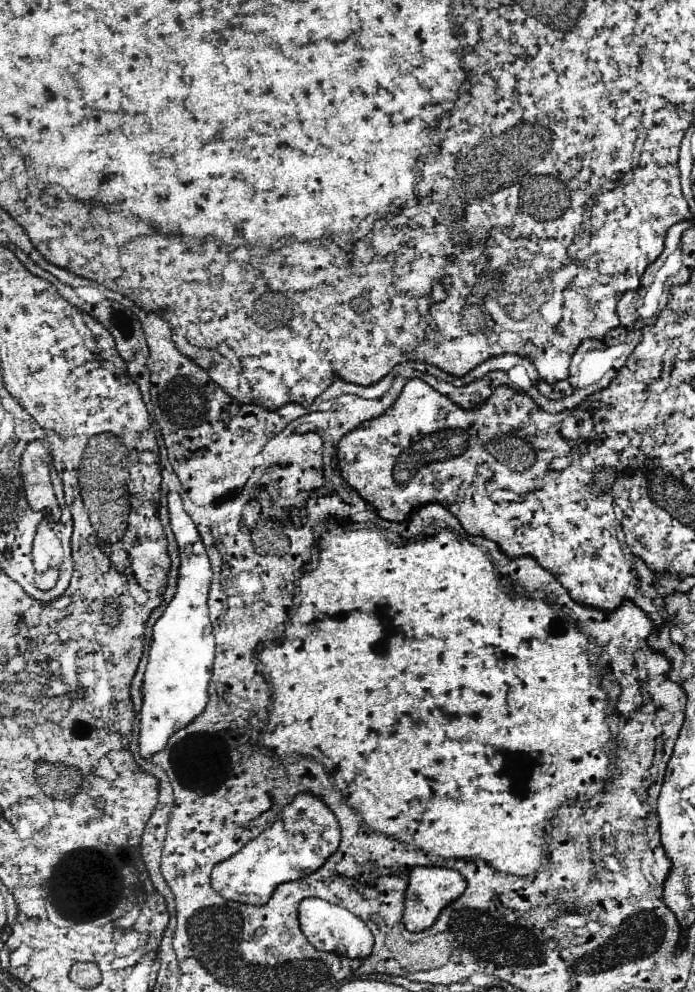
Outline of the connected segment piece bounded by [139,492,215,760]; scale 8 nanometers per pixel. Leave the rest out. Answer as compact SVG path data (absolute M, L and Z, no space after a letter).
M169 492L167 502L169 522L179 546L181 564L177 592L165 608L163 616L153 626L153 642L143 678L145 696L141 708L139 752L145 760L163 750L171 734L191 724L207 706L207 684L211 680L211 666L215 654L215 638L207 614L211 564L193 520L183 510L179 494Z

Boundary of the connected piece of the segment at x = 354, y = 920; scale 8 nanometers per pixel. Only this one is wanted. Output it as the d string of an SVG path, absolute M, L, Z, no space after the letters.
M303 898L299 904L299 924L305 934L305 938L317 948L317 950L327 950L335 952L341 956L349 958L365 958L371 954L373 948L373 934L365 926L361 918L357 918L353 912L335 906L327 900L321 898Z

